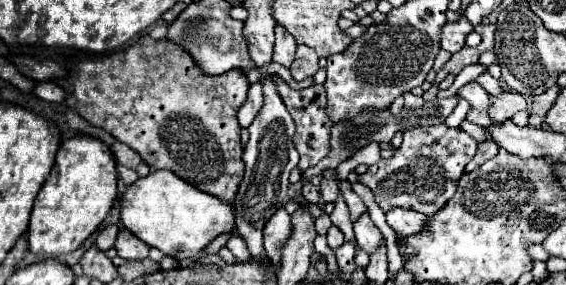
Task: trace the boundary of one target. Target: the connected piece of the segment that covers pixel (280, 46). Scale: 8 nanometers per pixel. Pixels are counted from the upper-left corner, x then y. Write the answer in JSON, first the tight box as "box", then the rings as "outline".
{"box":[273,27,297,67],"outline":[[[275,27],[275,55],[273,55],[273,61],[275,63],[281,63],[283,67],[291,67],[293,63],[293,57],[295,57],[295,49],[297,49],[297,43],[295,39],[283,29],[283,27]]]}

